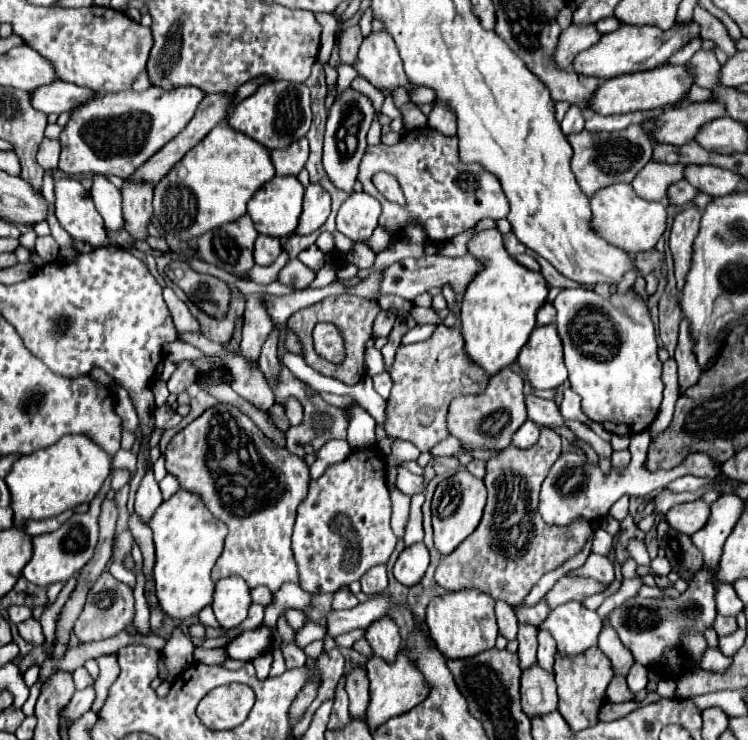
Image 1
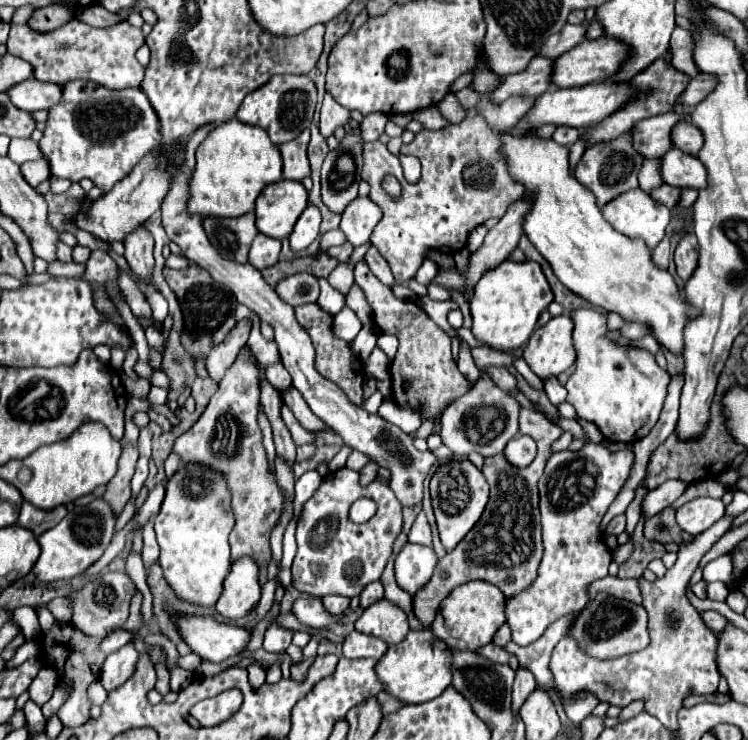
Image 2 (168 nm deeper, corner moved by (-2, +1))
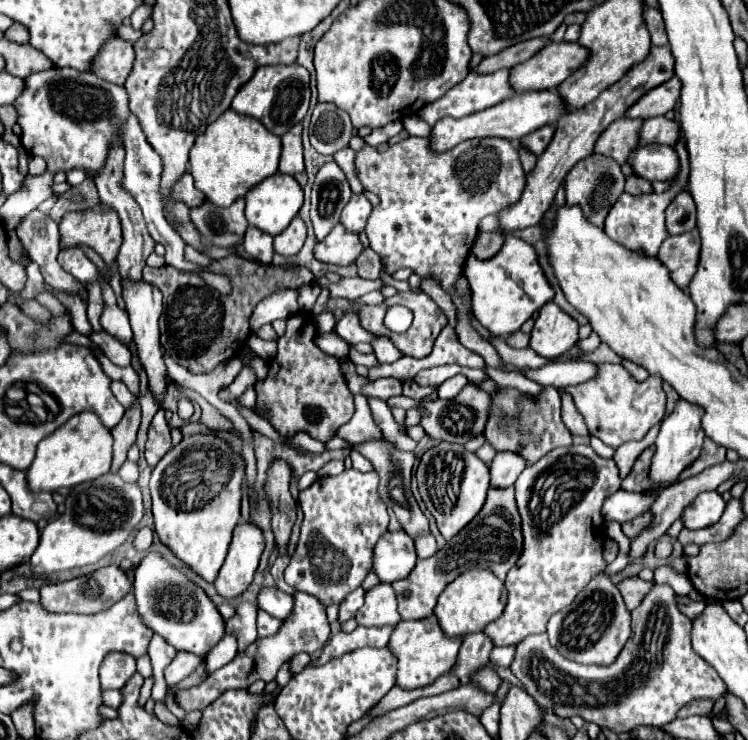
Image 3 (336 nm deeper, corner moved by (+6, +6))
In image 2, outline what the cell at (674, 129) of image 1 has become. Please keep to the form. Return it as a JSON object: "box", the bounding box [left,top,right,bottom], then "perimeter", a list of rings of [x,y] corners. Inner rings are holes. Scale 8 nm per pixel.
{"box":[630,111,686,159],"perimeter":[[[668,111],[662,115],[646,117],[638,121],[630,129],[632,147],[644,157],[644,159],[658,159],[664,155],[664,149],[668,149],[670,143],[670,131],[672,127],[686,119],[686,115],[678,115],[676,111]]]}

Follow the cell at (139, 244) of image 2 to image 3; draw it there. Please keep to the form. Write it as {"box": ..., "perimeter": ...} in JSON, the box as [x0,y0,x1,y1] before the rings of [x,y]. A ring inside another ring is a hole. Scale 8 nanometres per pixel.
{"box":[122,280,166,402],"perimeter":[[[122,280],[122,300],[124,300],[126,312],[130,316],[130,326],[132,326],[132,332],[134,332],[134,342],[136,342],[136,348],[138,348],[140,362],[144,364],[148,378],[150,378],[150,388],[152,388],[156,400],[160,402],[164,398],[164,392],[166,392],[166,382],[164,382],[166,366],[164,366],[162,352],[160,352],[160,346],[158,346],[158,338],[160,338],[158,318],[162,314],[160,290],[154,284],[148,284],[146,280]]]}

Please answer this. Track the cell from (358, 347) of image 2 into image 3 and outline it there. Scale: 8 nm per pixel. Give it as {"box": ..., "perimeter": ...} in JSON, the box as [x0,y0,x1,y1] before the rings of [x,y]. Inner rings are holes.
{"box":[316,332,350,362],"perimeter":[[[326,332],[326,334],[318,334],[316,336],[316,346],[322,348],[324,352],[346,360],[348,362],[348,352],[350,352],[350,344],[344,342],[336,332]]]}

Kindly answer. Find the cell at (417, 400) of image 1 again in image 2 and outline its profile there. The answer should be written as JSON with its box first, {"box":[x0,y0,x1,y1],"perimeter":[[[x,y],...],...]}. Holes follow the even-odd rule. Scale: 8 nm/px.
{"box":[354,261,472,419],"perimeter":[[[358,261],[354,267],[356,283],[362,287],[370,307],[372,307],[372,321],[382,333],[392,333],[398,337],[398,353],[392,361],[390,375],[392,375],[392,395],[394,401],[408,405],[410,409],[420,411],[422,419],[436,415],[444,409],[452,399],[464,395],[472,383],[458,371],[452,351],[450,351],[450,337],[426,315],[426,311],[412,303],[396,299],[386,285],[382,285],[372,271],[368,269],[366,261]]]}

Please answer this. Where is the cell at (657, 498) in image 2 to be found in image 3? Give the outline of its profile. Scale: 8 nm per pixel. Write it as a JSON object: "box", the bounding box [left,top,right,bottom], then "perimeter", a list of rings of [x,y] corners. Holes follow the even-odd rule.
{"box":[602,490,658,522],"perimeter":[[[618,490],[616,494],[608,496],[602,506],[604,520],[616,520],[616,522],[628,522],[640,516],[640,512],[648,512],[654,500],[658,498],[656,490],[648,492],[624,492]]]}

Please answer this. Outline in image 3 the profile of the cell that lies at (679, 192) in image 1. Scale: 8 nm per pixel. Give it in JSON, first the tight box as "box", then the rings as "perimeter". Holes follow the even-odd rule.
{"box":[624,176,652,194],"perimeter":[[[630,176],[630,178],[626,178],[626,188],[624,190],[628,190],[630,194],[648,194],[648,192],[652,192],[652,182],[648,182],[648,180],[640,180],[640,176]]]}

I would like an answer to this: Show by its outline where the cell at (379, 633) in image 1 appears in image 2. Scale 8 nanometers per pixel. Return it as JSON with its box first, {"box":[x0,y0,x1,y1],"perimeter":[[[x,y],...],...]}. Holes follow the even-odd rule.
{"box":[356,599,410,645],"perimeter":[[[382,599],[362,613],[362,617],[356,621],[356,631],[380,637],[390,645],[400,643],[410,631],[408,615],[396,603]]]}

